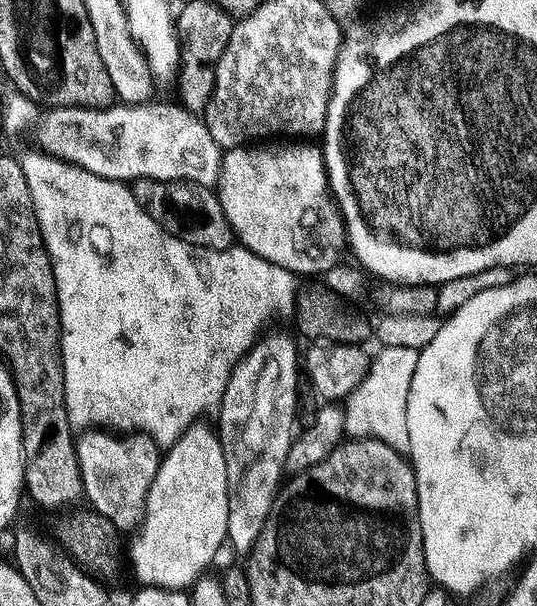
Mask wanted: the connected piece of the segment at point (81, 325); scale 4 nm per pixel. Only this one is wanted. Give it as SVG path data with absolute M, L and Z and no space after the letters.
M34 151L35 153L22 154L21 160L23 170L25 171L25 179L29 179L29 191L33 195L33 203L37 211L37 219L39 226L43 232L43 238L47 244L47 250L51 256L51 262L55 268L55 278L57 279L57 287L59 288L59 310L61 311L61 319L63 320L63 366L65 367L65 399L67 400L67 410L69 411L69 419L72 426L79 431L88 430L106 430L114 431L119 435L142 435L144 437L152 437L158 443L160 450L166 451L171 446L176 445L180 439L191 430L191 426L196 424L206 413L214 414L219 406L223 403L223 396L229 387L229 379L233 375L233 371L239 366L239 361L248 351L255 346L255 342L260 340L261 334L268 328L274 317L287 317L287 319L295 316L295 299L297 296L297 277L288 270L283 270L281 267L274 266L273 263L267 262L263 258L259 258L253 251L244 247L236 247L234 249L226 249L218 253L212 249L199 249L195 245L185 243L181 239L177 239L172 233L166 233L165 230L156 223L154 219L148 215L141 207L141 203L137 203L135 198L135 190L130 184L121 181L106 181L97 175L93 175L89 171L85 171L76 165L69 165L66 161L58 161L55 157L48 157L42 151Z

